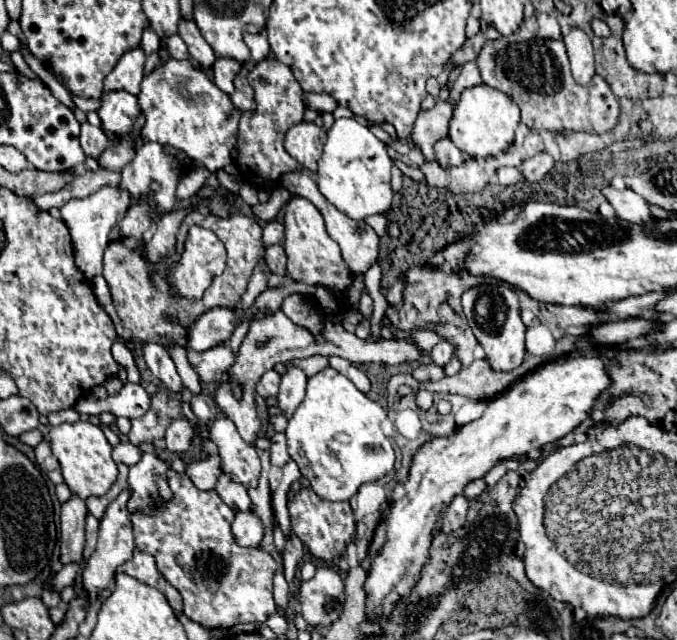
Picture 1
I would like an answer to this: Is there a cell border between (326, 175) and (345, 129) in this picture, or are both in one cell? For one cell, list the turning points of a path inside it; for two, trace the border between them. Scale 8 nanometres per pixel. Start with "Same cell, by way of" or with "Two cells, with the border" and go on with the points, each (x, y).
Same cell, by way of (335, 152)

